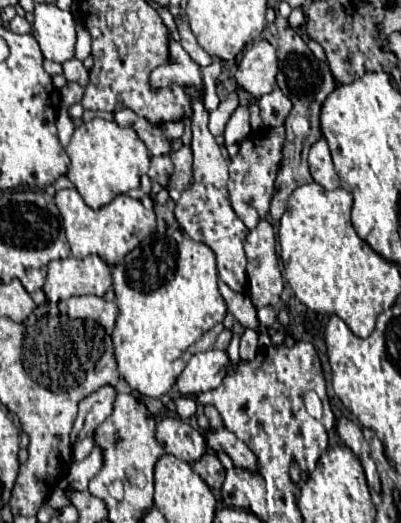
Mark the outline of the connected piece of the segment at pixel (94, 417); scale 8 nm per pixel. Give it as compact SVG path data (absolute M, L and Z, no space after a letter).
M103 386L101 390L93 392L91 396L79 402L79 414L71 432L71 444L85 436L91 436L93 430L113 412L115 394L117 394L115 386Z

